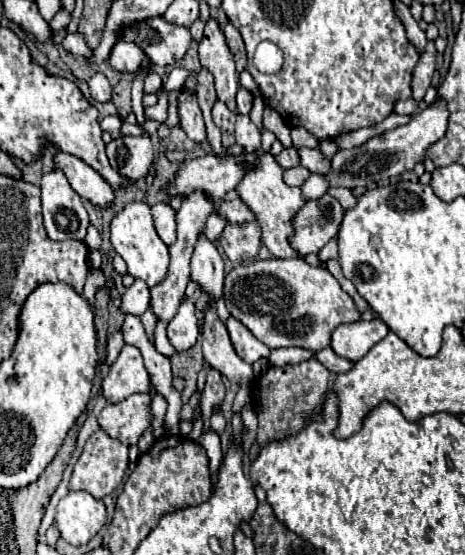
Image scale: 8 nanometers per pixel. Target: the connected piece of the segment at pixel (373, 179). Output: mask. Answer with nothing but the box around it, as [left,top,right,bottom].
[301,101,447,199]

